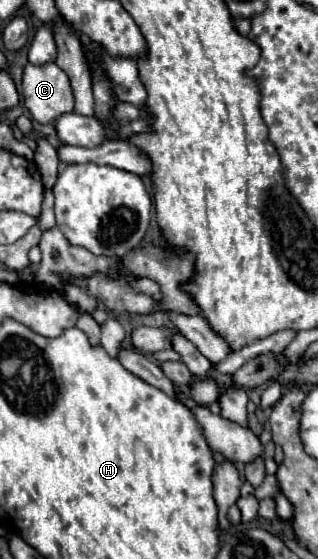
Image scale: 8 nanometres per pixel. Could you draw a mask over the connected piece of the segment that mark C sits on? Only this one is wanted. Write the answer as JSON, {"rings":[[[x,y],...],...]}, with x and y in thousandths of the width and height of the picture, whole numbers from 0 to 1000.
{"rings":[[[173,114],[79,118],[72,182],[123,222],[173,218],[179,208],[230,197],[230,165],[217,136]]]}

